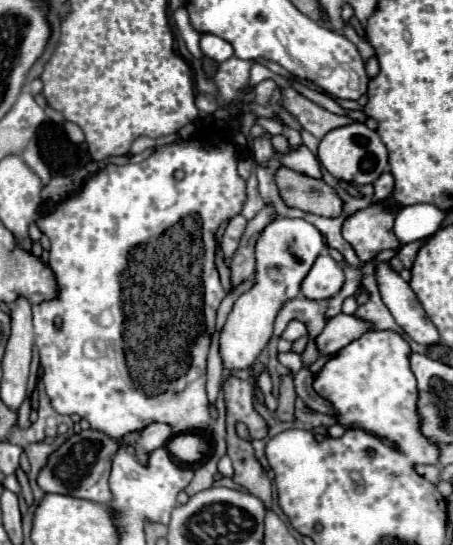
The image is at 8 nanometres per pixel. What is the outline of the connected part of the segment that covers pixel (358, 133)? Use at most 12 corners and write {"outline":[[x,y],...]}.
{"outline":[[364,123],[326,133],[318,159],[336,179],[374,183],[388,167]]}

